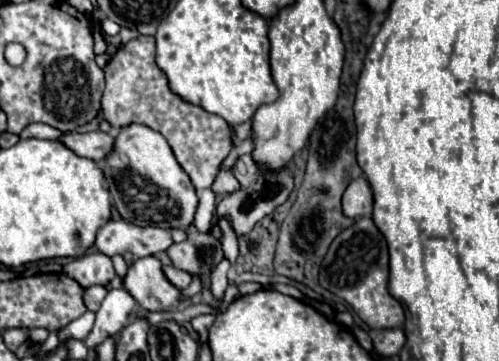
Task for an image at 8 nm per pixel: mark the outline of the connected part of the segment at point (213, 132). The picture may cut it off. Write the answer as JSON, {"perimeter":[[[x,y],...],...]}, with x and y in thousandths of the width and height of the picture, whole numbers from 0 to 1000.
{"perimeter":[[[281,100],[244,122],[236,144],[216,166],[208,188],[212,249],[204,266],[208,332],[216,332],[228,360],[261,343],[289,343],[321,366],[337,388],[361,460],[385,493],[393,526],[421,521],[449,438],[469,404],[469,360],[449,327],[421,316],[401,294],[369,283],[357,260],[349,260],[337,238],[333,205],[309,172],[309,150],[309,100]]]}

